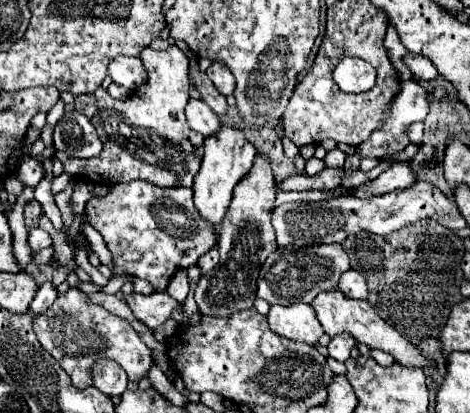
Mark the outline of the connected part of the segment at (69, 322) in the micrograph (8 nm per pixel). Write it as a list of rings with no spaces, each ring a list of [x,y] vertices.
[[[71,289],[65,295],[57,297],[51,309],[47,309],[41,317],[35,319],[33,331],[39,343],[67,371],[67,375],[71,377],[77,389],[85,389],[87,385],[93,385],[93,379],[91,379],[93,365],[101,361],[103,357],[117,361],[125,369],[129,381],[135,381],[135,383],[139,383],[155,363],[151,349],[141,341],[141,337],[135,333],[135,329],[131,327],[127,319],[111,315],[103,307],[91,303],[87,295],[83,295],[77,289]]]

